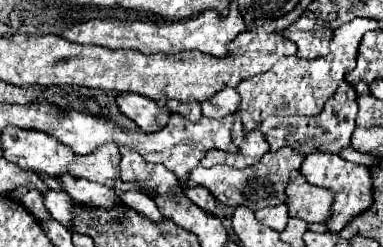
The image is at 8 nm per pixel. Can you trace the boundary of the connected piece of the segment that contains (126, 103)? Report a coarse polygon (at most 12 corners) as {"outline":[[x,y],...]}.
{"outline":[[120,93],[120,111],[144,133],[166,127],[170,111],[152,99]]}

